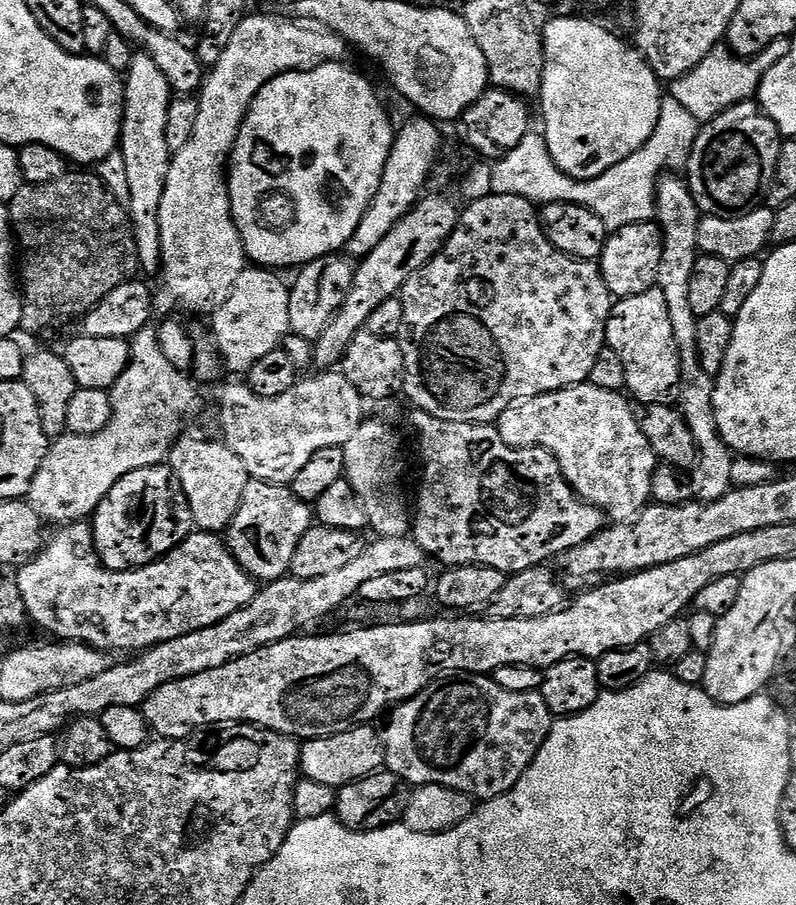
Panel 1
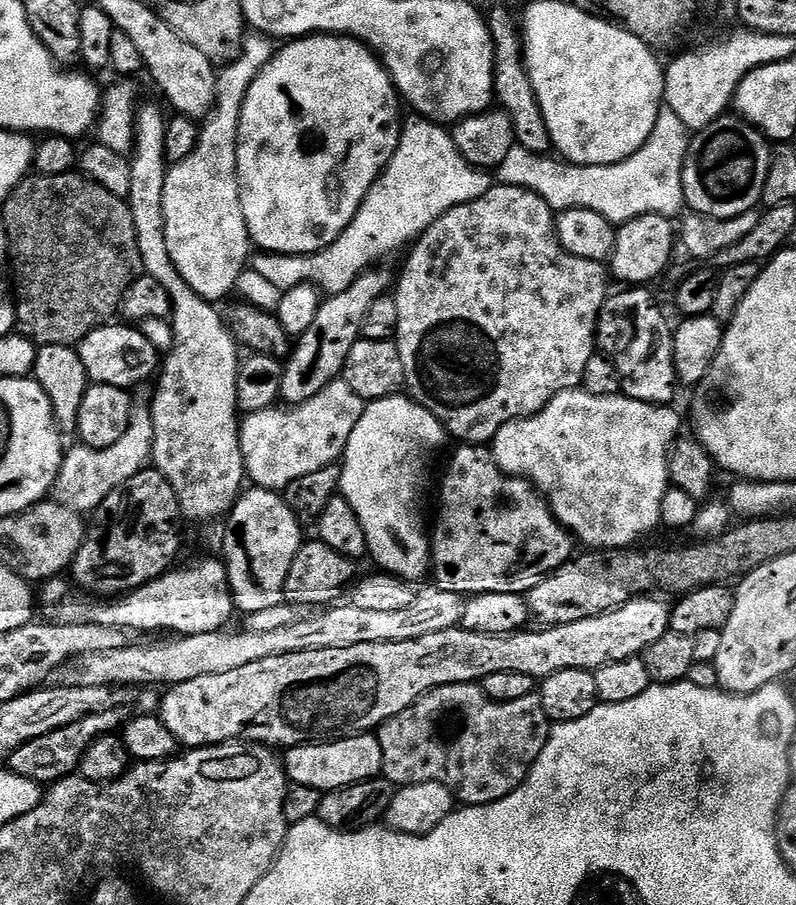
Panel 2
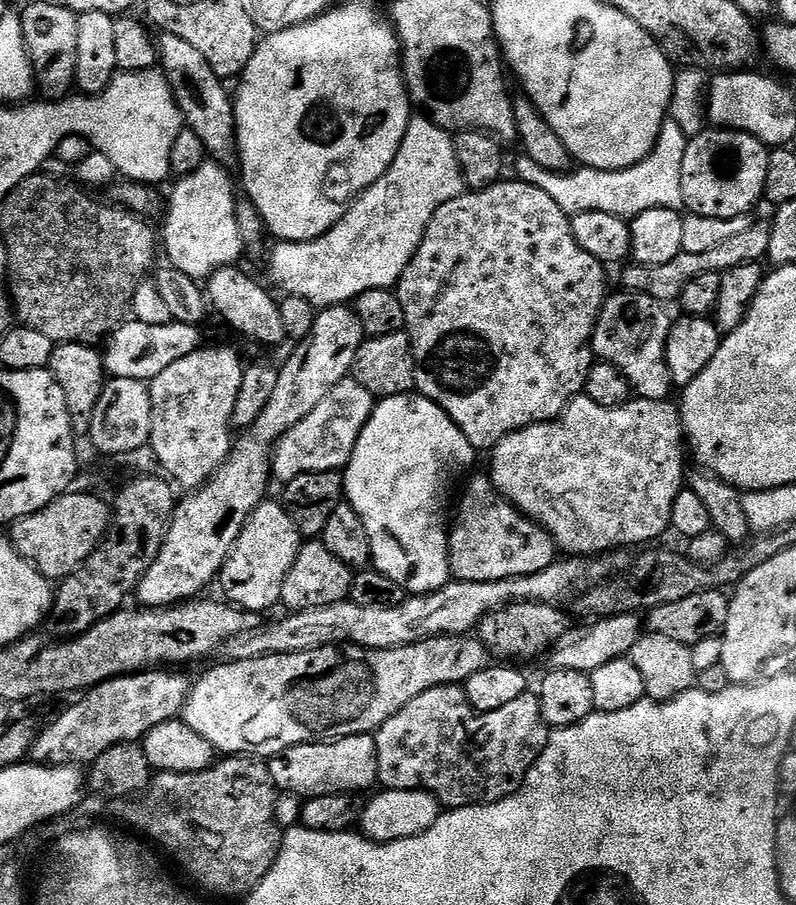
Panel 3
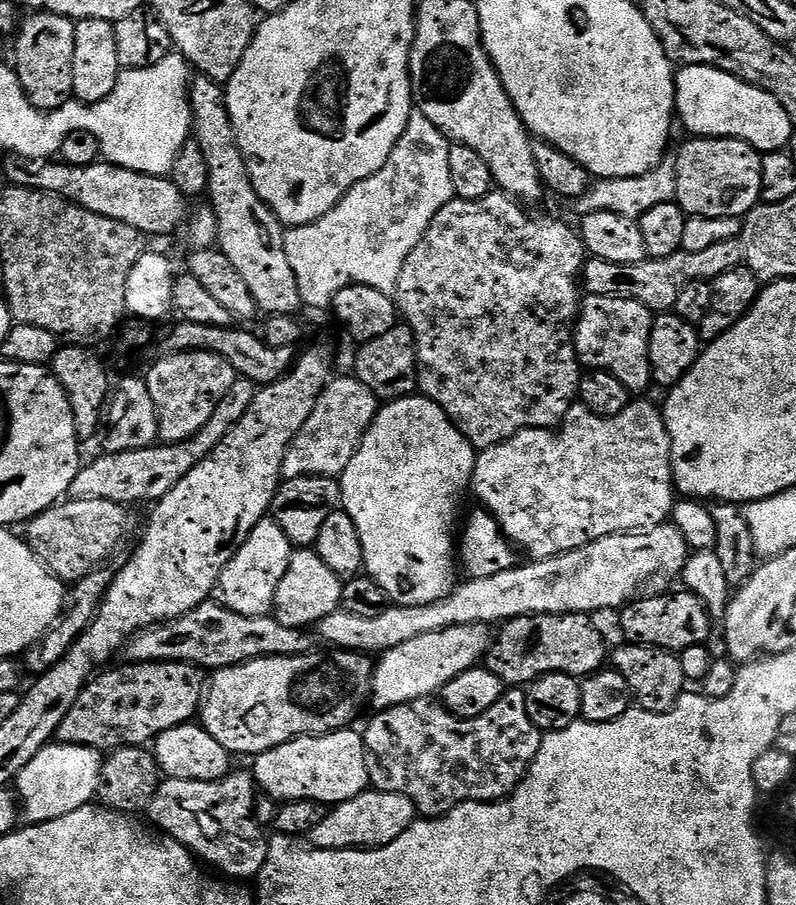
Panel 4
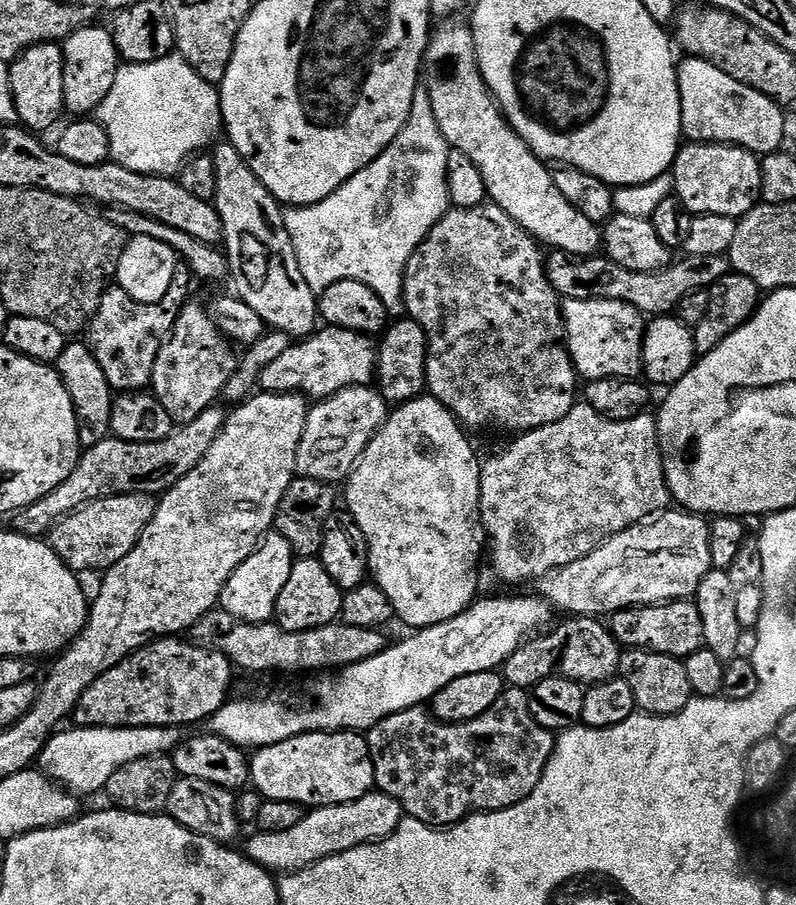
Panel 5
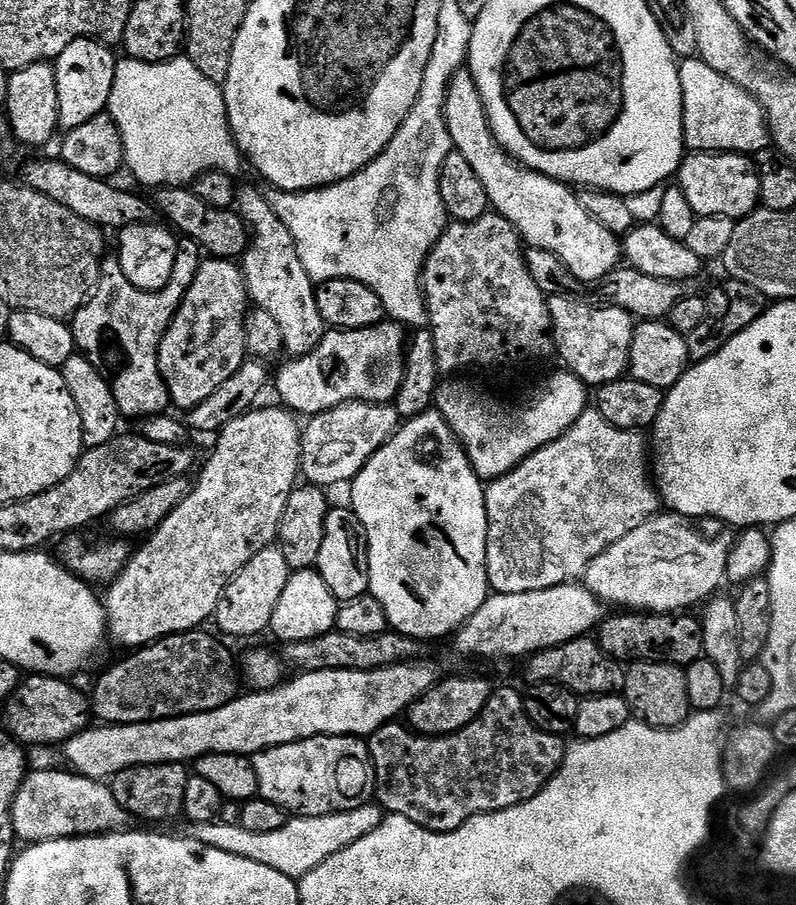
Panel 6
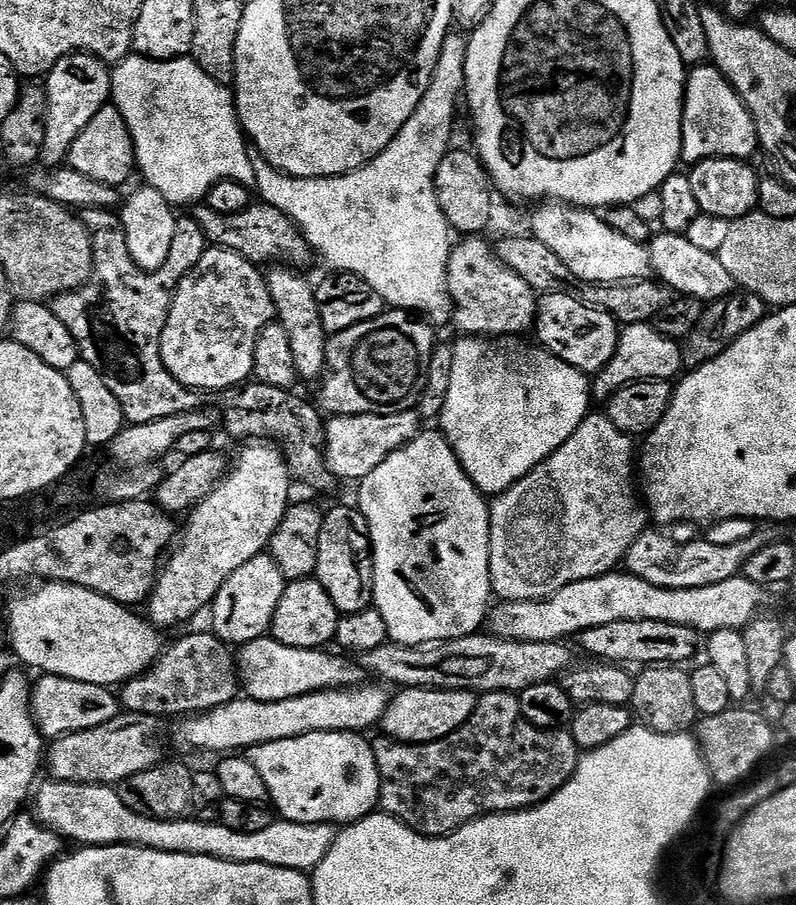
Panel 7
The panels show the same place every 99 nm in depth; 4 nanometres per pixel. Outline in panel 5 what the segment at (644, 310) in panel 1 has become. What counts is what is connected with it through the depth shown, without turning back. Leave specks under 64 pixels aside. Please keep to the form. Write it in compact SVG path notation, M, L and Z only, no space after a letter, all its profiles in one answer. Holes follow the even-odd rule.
M564 300L564 343L577 377L585 381L602 378L631 380L642 372L640 349L645 317L634 306L617 300Z

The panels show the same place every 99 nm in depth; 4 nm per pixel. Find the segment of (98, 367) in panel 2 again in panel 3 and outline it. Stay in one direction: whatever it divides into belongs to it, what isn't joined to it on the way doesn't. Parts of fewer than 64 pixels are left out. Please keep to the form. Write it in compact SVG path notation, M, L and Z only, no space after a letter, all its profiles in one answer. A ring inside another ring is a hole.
M132 318L120 325L107 337L108 349L103 349L104 370L112 378L134 378L145 382L152 381L166 366L174 366L178 358L194 354L205 343L204 336L196 324L173 322L164 325L148 325Z

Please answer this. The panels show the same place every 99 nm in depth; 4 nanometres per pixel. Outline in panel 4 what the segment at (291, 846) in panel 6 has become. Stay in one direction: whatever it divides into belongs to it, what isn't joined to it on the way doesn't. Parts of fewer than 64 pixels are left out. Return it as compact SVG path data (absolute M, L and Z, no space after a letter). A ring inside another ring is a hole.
M369 790L350 798L346 802L329 807L326 818L319 826L314 826L310 834L310 844L313 848L325 848L326 850L342 850L343 848L385 848L390 842L394 842L406 831L415 820L418 819L416 804L410 798L393 792Z

